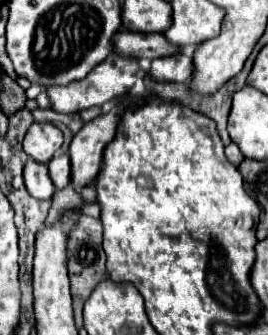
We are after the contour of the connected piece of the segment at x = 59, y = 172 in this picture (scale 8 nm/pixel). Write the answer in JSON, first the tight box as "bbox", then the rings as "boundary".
{"bbox":[49,155,71,189],"boundary":[[[57,155],[49,161],[49,177],[57,189],[63,189],[71,183],[71,159],[69,155]]]}

